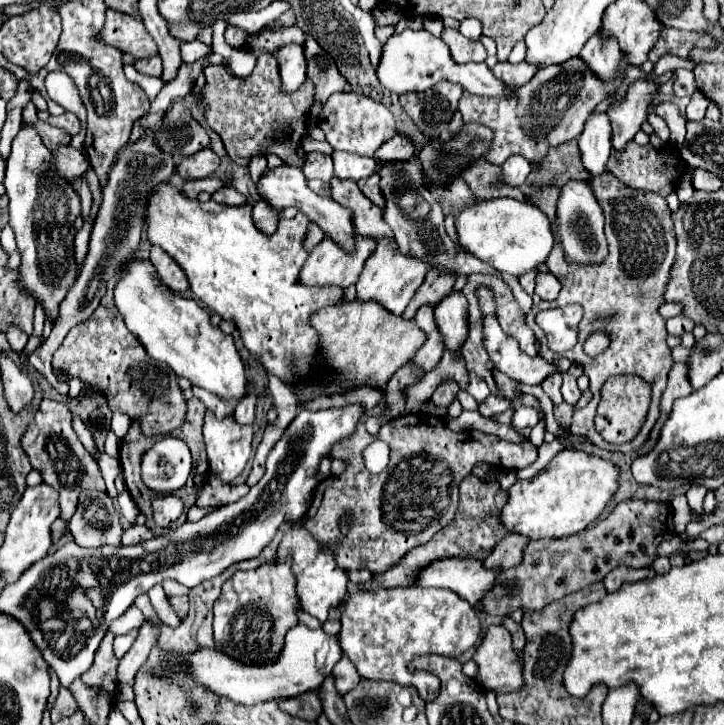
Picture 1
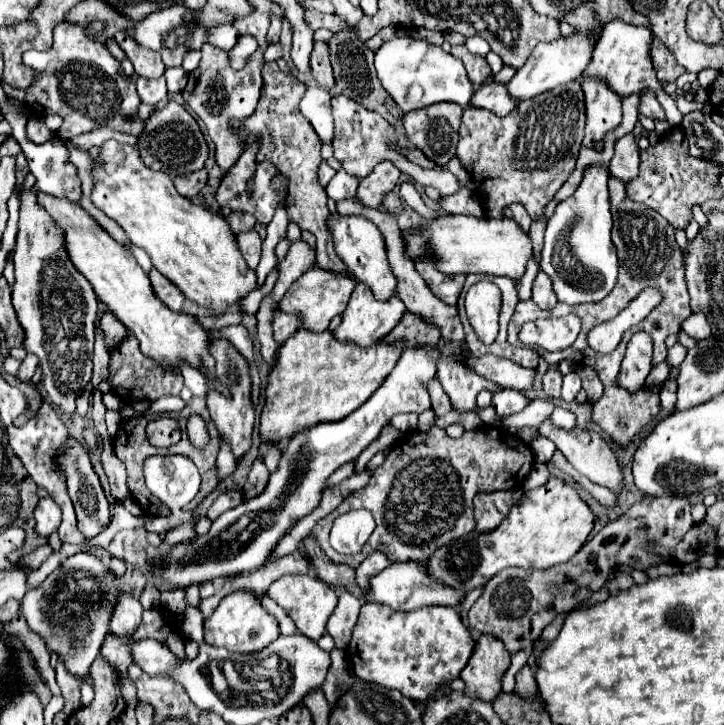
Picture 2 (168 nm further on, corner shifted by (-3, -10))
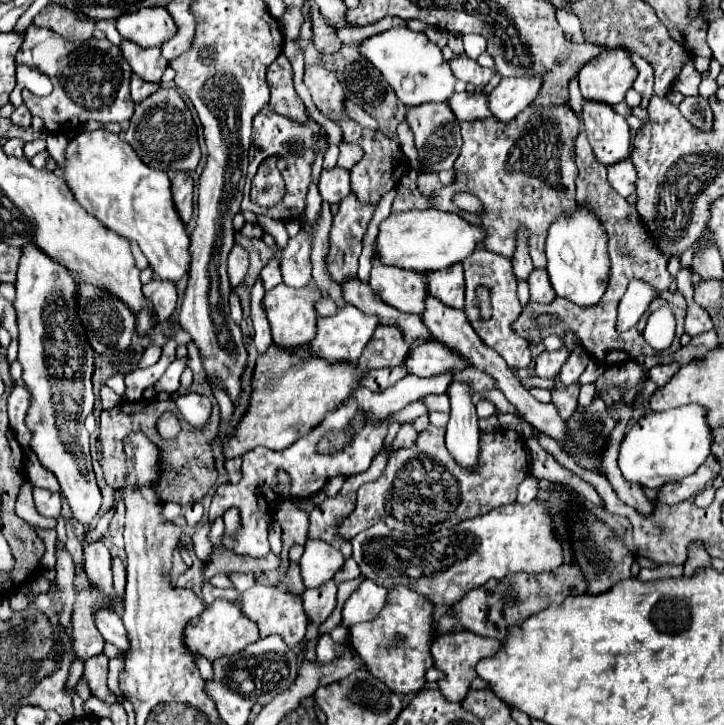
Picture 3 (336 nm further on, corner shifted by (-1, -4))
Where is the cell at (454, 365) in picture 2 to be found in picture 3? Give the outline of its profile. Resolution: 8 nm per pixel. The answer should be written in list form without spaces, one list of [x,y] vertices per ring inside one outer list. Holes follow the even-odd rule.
[[[451,382],[447,388],[451,400],[451,420],[447,424],[447,448],[465,468],[475,466],[479,454],[479,426],[475,404],[471,400],[471,382]]]

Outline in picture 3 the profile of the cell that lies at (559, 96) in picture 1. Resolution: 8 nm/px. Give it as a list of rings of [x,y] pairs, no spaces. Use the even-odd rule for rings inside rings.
[[[555,104],[555,106],[527,106],[521,114],[517,114],[511,122],[503,124],[495,118],[483,118],[483,120],[471,120],[471,122],[461,122],[461,136],[463,136],[463,148],[459,158],[455,160],[454,170],[456,174],[455,182],[451,186],[443,186],[439,178],[431,172],[421,172],[419,174],[419,190],[423,194],[433,194],[433,200],[437,210],[443,212],[457,213],[457,206],[453,204],[455,192],[471,192],[477,196],[483,204],[481,214],[472,214],[459,211],[459,216],[467,218],[473,224],[481,224],[489,238],[485,238],[485,248],[491,252],[497,252],[501,256],[511,258],[513,248],[515,248],[515,230],[517,226],[525,226],[531,230],[531,240],[529,240],[529,254],[533,260],[535,268],[545,268],[545,234],[547,228],[551,226],[553,218],[557,218],[559,212],[569,212],[575,206],[575,178],[577,178],[577,166],[575,166],[575,154],[573,146],[577,140],[581,128],[579,116],[571,110],[569,104]]]

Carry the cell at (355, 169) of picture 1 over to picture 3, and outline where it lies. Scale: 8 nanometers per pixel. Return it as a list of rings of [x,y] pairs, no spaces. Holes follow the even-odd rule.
[[[339,166],[333,170],[323,170],[319,178],[319,192],[327,202],[341,202],[351,192],[349,172]]]

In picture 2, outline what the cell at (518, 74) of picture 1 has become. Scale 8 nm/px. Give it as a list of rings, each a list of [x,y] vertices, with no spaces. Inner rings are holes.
[[[493,82],[475,88],[475,94],[469,104],[475,108],[489,110],[499,118],[507,116],[515,108],[515,100],[509,98],[505,84],[493,84]]]

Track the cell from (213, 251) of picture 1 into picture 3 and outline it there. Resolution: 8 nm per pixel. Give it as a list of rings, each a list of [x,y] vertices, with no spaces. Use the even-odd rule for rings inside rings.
[[[109,130],[81,132],[69,140],[65,180],[77,202],[103,226],[123,238],[135,240],[147,256],[157,278],[179,282],[189,274],[189,232],[173,206],[171,182],[163,170],[149,168],[121,134]]]

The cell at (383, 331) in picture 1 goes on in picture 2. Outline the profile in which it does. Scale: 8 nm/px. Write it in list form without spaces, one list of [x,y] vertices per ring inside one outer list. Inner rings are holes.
[[[307,330],[295,332],[287,342],[283,342],[277,350],[277,358],[273,368],[269,370],[269,382],[265,388],[265,406],[259,420],[259,436],[263,444],[279,444],[281,440],[289,440],[289,436],[295,436],[297,432],[305,432],[305,428],[317,426],[321,422],[339,422],[345,416],[349,416],[355,408],[363,406],[363,402],[379,388],[379,384],[385,380],[385,376],[395,368],[405,344],[383,344],[377,342],[371,348],[361,348],[355,344],[343,344],[335,340],[335,336],[325,330],[321,334],[313,334]]]

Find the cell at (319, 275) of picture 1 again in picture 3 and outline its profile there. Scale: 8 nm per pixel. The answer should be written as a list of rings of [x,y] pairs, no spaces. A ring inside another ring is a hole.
[[[279,284],[269,290],[263,298],[263,306],[267,310],[267,320],[273,332],[273,342],[277,346],[301,346],[315,338],[317,334],[317,310],[315,304],[323,298],[323,292],[315,284],[307,284],[301,288],[291,288],[287,284]]]

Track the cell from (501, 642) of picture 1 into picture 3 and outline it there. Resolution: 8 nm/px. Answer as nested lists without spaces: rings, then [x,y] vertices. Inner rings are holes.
[[[453,630],[453,632],[447,632],[443,636],[437,636],[431,642],[431,654],[435,660],[435,668],[439,668],[447,674],[445,680],[439,682],[439,688],[445,694],[445,698],[449,698],[449,702],[461,702],[467,696],[471,682],[477,678],[475,664],[483,658],[495,656],[499,652],[499,648],[501,648],[501,642],[497,642],[493,638],[479,636],[479,634],[469,632],[469,630]]]

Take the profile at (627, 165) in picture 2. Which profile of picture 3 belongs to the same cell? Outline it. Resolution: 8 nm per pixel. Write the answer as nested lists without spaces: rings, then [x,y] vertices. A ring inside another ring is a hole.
[[[623,158],[619,162],[615,162],[613,166],[607,166],[609,172],[609,184],[621,194],[621,196],[629,196],[635,192],[635,178],[637,178],[637,170],[631,162],[631,158]]]

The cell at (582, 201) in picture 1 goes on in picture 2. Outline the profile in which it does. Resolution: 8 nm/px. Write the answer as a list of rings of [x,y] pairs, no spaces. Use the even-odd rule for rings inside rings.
[[[591,164],[579,188],[575,190],[573,196],[567,200],[559,202],[555,208],[555,216],[549,218],[547,228],[545,228],[545,246],[541,252],[541,270],[551,278],[553,282],[553,292],[559,302],[565,302],[569,306],[575,304],[585,304],[585,302],[599,302],[603,300],[615,286],[617,282],[617,254],[615,246],[611,242],[611,212],[609,212],[609,194],[607,194],[607,180],[609,172],[605,164]]]

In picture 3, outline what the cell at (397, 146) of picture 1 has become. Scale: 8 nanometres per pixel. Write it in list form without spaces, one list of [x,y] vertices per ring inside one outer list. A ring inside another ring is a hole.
[[[351,192],[341,200],[341,208],[333,218],[331,228],[331,248],[327,254],[327,264],[333,280],[339,284],[345,278],[357,276],[357,260],[361,256],[361,240],[367,232],[369,220],[373,218],[377,204],[361,204]]]

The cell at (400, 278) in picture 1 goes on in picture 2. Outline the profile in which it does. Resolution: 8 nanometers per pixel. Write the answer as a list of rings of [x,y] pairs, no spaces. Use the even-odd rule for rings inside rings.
[[[357,284],[345,312],[341,314],[341,324],[337,326],[333,336],[339,342],[353,342],[357,346],[373,346],[383,336],[387,336],[387,332],[391,332],[391,328],[395,328],[395,324],[401,320],[403,314],[405,314],[405,304],[401,304],[401,300],[397,296],[393,296],[387,302],[379,302],[379,300],[375,300],[375,296],[367,288],[367,284]]]

